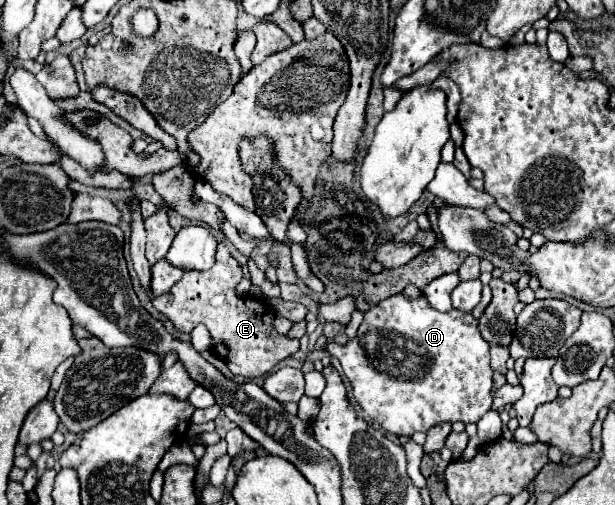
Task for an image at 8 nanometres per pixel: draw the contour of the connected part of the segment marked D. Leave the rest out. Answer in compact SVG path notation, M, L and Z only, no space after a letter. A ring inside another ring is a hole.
M394 294L366 312L354 340L350 340L346 346L340 346L336 342L328 342L326 346L326 352L340 360L344 374L352 384L354 398L362 406L364 414L380 428L396 436L428 432L440 422L478 422L492 408L490 390L494 370L490 366L490 346L482 340L478 320L472 314L464 314L458 310L438 312L428 304L426 298L408 300L402 294ZM370 330L376 330L376 344L372 344L372 348L366 348L362 338Z

